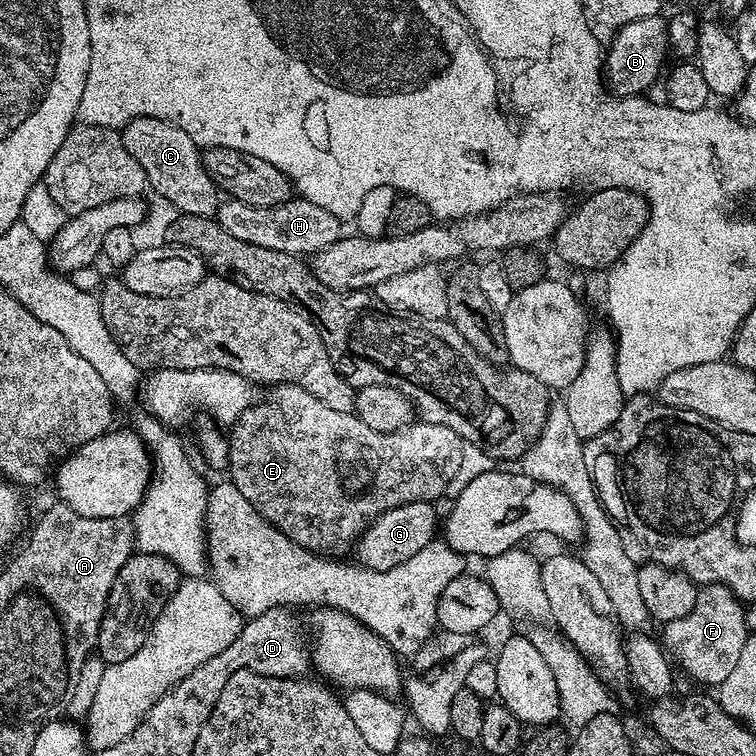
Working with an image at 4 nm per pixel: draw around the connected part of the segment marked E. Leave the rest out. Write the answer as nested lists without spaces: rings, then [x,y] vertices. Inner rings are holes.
[[[277,384],[271,389],[272,396],[257,399],[248,409],[236,420],[230,430],[228,440],[228,466],[226,469],[230,481],[242,492],[243,497],[251,505],[255,506],[258,513],[264,515],[278,531],[289,536],[298,546],[308,548],[309,551],[319,554],[340,554],[347,544],[355,545],[360,535],[370,526],[370,522],[378,519],[386,510],[394,510],[394,506],[409,504],[415,500],[426,500],[429,502],[439,501],[439,496],[449,491],[454,474],[458,474],[458,466],[462,466],[462,450],[465,441],[461,433],[455,432],[455,427],[444,424],[419,424],[413,422],[407,428],[399,428],[397,432],[379,432],[370,430],[366,422],[362,422],[352,412],[339,412],[330,410],[326,402],[318,402],[314,394],[302,390],[297,384]]]

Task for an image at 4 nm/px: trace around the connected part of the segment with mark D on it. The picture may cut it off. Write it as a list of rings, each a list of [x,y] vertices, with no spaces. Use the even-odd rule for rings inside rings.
[[[287,607],[272,608],[254,618],[245,621],[244,628],[238,638],[226,646],[225,650],[213,656],[213,660],[220,660],[224,664],[224,672],[216,672],[216,680],[220,680],[223,689],[232,674],[238,670],[248,669],[266,677],[301,677],[311,667],[311,653],[307,641],[302,636],[299,620]]]

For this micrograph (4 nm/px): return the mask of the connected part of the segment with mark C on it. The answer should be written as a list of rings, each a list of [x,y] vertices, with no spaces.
[[[139,116],[124,125],[120,137],[126,150],[134,154],[138,166],[142,166],[147,187],[152,188],[153,193],[170,199],[181,213],[215,217],[216,210],[222,203],[222,196],[206,170],[200,145],[194,142],[194,138],[190,138],[190,134],[186,134],[186,130],[174,126],[168,120],[159,120],[153,116]]]

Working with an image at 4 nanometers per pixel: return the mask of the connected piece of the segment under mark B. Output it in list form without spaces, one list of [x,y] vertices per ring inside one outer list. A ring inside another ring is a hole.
[[[663,15],[638,18],[616,32],[606,48],[604,75],[606,84],[616,96],[639,96],[647,93],[648,87],[660,76],[664,59],[670,56],[668,23]],[[613,88],[613,89],[612,89]]]

